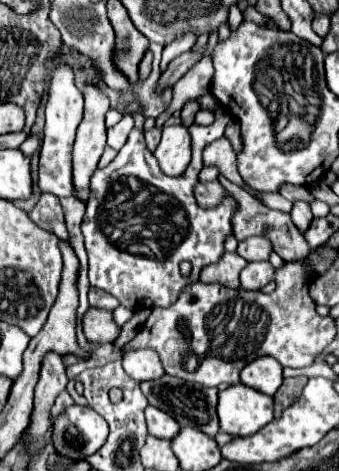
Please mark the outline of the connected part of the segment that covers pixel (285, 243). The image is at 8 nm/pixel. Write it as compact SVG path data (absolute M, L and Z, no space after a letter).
M218 177L218 181L222 183L222 187L232 193L232 197L236 197L236 213L232 217L232 231L234 231L234 237L238 241L242 239L248 239L252 235L262 235L262 237L268 237L272 241L272 247L274 251L284 259L284 261L296 261L296 259L302 259L310 253L310 245L308 241L304 239L304 233L300 233L296 229L296 225L292 225L292 219L288 213L282 213L282 211L276 211L276 209L268 209L264 203L260 203L256 197L252 197L244 187L240 185L234 185L232 181L228 181L226 177Z

